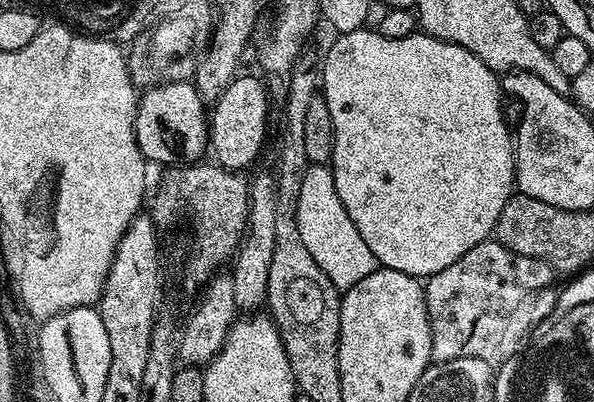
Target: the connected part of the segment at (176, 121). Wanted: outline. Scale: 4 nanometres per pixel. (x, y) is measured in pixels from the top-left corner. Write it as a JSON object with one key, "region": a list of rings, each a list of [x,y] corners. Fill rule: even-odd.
{"region":[[[194,81],[163,82],[155,84],[152,90],[142,91],[135,107],[135,139],[139,145],[139,151],[147,159],[148,163],[163,162],[166,158],[184,158],[184,163],[195,164],[200,161],[203,153],[209,150],[209,110],[205,105],[205,99],[199,95]]]}

